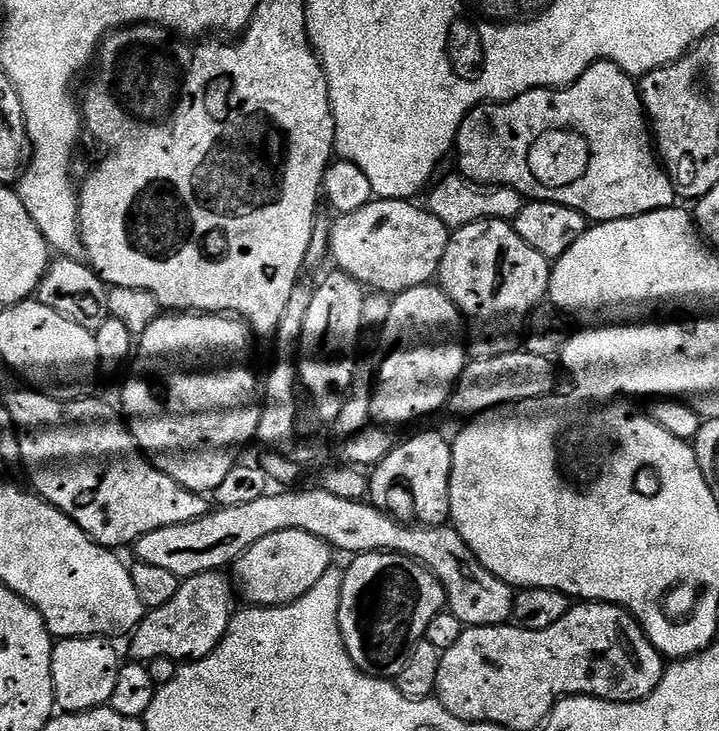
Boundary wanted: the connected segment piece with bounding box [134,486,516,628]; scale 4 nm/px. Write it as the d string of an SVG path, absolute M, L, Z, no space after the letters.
M313 486L309 492L292 491L296 490L276 490L254 502L246 502L246 506L216 508L209 510L207 514L194 522L186 522L178 526L162 526L162 530L150 530L150 534L140 536L136 540L134 545L135 559L150 562L150 566L162 566L165 570L170 570L170 574L187 578L203 572L219 572L227 569L227 564L228 567L235 565L240 555L246 550L250 550L250 546L254 546L254 542L266 538L270 534L282 530L302 530L306 534L314 534L314 538L322 538L337 553L397 552L399 556L409 556L411 560L424 565L435 574L438 582L444 587L447 611L452 612L454 618L458 618L458 622L462 622L469 628L493 628L499 624L507 624L512 620L514 598L516 597L513 585L499 580L493 572L486 570L486 566L478 563L470 546L466 546L466 542L456 533L455 528L405 524L380 508L376 508L370 502L338 498L319 486Z

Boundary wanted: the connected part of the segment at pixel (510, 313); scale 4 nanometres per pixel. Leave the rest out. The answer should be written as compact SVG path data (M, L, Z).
M479 220L465 228L455 229L451 233L446 254L442 254L438 273L439 287L458 306L461 317L480 328L485 328L492 337L480 340L476 344L475 355L497 356L513 347L508 335L525 327L526 321L537 308L545 303L544 295L549 295L552 286L553 265L534 246L526 246L522 238L518 238L515 227L506 220Z

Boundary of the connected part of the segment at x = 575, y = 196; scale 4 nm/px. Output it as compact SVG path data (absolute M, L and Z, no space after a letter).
M599 60L597 64L591 64L588 69L580 75L567 88L532 88L526 94L516 96L513 100L503 102L485 102L478 108L473 108L465 116L460 124L454 145L454 157L459 175L465 180L481 186L503 186L513 188L515 192L528 200L549 200L551 204L570 206L587 216L589 221L603 222L605 220L625 220L641 216L647 212L657 212L663 208L673 207L678 197L674 186L670 182L668 173L658 163L658 152L654 147L654 137L650 131L647 115L644 111L644 103L640 97L637 81L623 72L617 64L611 64L609 60Z

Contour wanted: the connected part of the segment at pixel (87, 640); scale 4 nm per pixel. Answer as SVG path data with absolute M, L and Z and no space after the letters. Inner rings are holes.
M98 636L60 638L53 643L52 689L56 695L55 707L61 713L89 712L111 701L122 663L112 644L115 643Z

